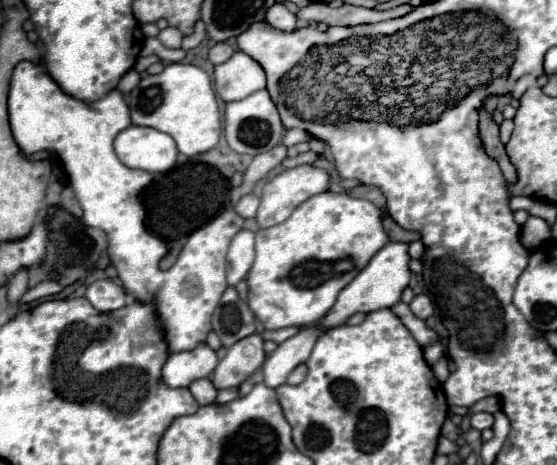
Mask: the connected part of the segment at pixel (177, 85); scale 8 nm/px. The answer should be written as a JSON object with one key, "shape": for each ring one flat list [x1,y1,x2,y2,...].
{"shape":[[167,64,157,76,145,76,129,94,133,124,151,126,169,134,177,142,177,150,185,156,203,154,217,146,221,136,221,114,209,74,193,64]]}

